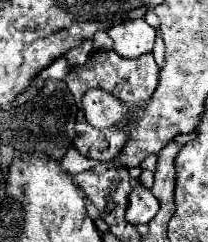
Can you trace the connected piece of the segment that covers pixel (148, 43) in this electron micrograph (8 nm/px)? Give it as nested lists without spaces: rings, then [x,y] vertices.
[[[135,19],[129,23],[119,23],[111,27],[109,37],[113,39],[113,49],[121,57],[139,57],[153,51],[155,29],[145,19]]]

